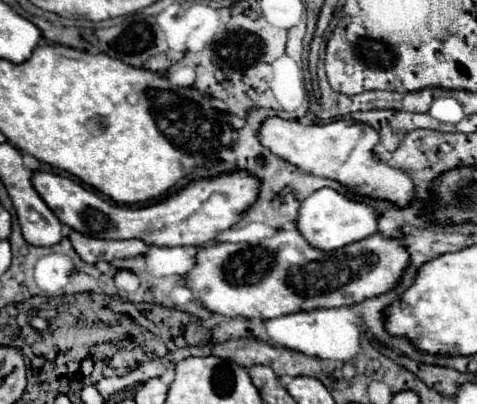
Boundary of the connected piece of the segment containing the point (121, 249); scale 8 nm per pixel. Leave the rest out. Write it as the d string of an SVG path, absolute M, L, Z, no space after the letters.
M75 230L67 236L79 254L79 258L87 264L95 264L99 260L113 262L117 258L133 258L147 252L147 244L141 240L99 240L99 238L87 238Z

